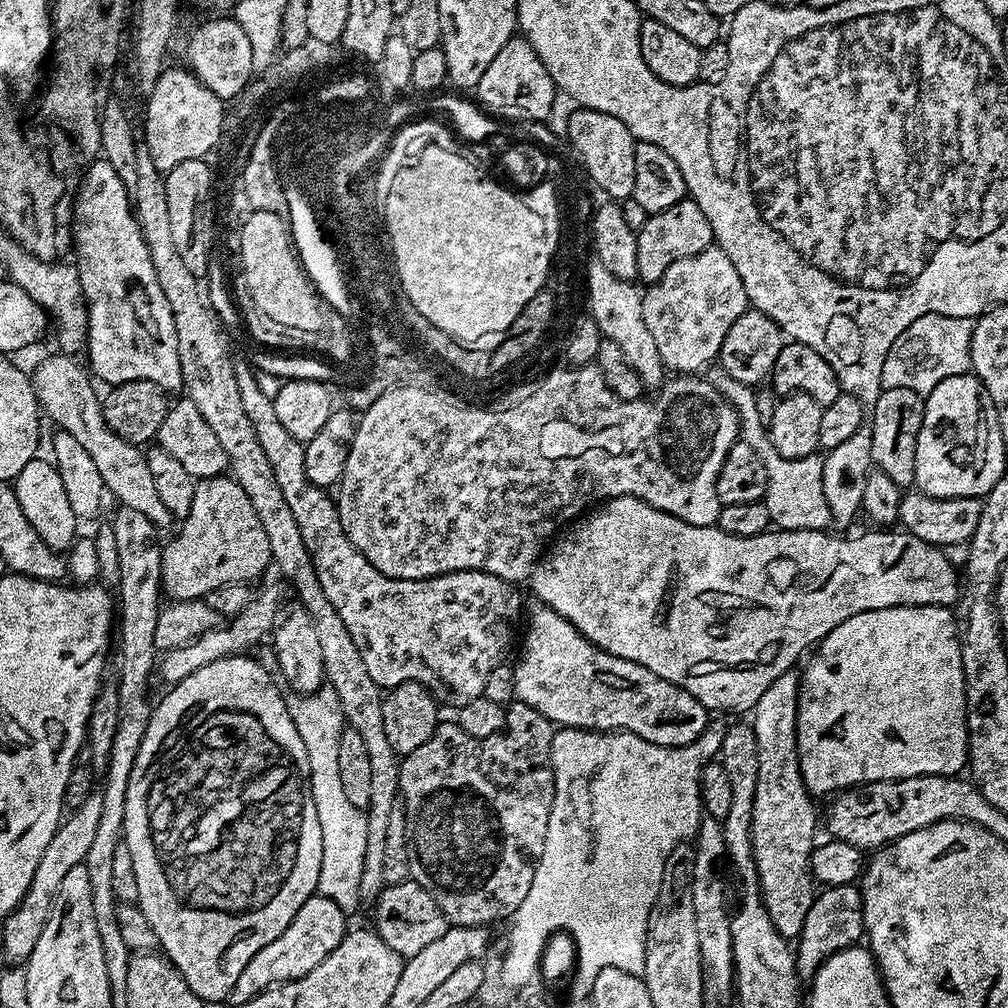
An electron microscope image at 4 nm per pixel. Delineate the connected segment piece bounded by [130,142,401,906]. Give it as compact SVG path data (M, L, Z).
M137 143L136 153L138 182L130 190L130 196L134 201L136 221L144 236L146 250L150 250L150 262L154 262L154 274L158 274L158 286L162 286L162 294L166 294L166 302L170 302L170 314L174 318L174 330L178 338L180 373L184 379L183 391L187 399L198 406L198 414L206 418L210 430L214 430L214 438L218 438L220 448L226 450L231 479L242 486L246 498L250 498L250 506L254 506L254 514L258 514L258 522L262 522L262 530L266 530L272 564L280 567L281 574L296 587L299 607L304 608L314 622L314 631L322 646L322 666L327 687L334 690L347 727L358 730L358 735L366 742L366 751L370 757L370 802L366 809L366 858L362 858L360 898L365 905L372 906L386 887L382 878L386 829L390 823L390 810L397 808L400 794L401 757L396 755L394 746L390 746L390 741L386 739L386 726L382 722L385 693L374 682L374 678L370 678L362 662L362 654L358 654L358 646L354 646L350 630L346 630L346 622L338 618L338 610L334 610L330 598L326 598L322 582L318 582L312 556L302 542L302 530L298 530L298 521L294 519L294 513L290 511L290 505L278 487L278 478L274 478L274 469L258 442L258 434L254 434L254 426L250 426L250 418L246 418L242 397L238 395L236 364L228 357L229 337L220 327L215 312L209 308L201 281L190 274L186 262L182 262L182 254L178 254L178 249L174 247L166 203L165 173L159 172L154 166L154 158L150 158L147 144Z

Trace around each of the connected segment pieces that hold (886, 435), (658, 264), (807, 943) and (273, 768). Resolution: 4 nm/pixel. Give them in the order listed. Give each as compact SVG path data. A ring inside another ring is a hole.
M886 388L878 395L874 409L872 463L875 471L886 474L901 490L915 485L914 458L918 446L918 430L922 430L925 397L914 390Z
M691 198L674 202L670 210L651 213L642 230L636 233L636 241L638 242L636 274L639 283L644 286L656 284L658 278L666 274L666 266L670 266L670 262L678 262L678 258L690 258L690 254L702 254L702 250L713 247L714 244L710 222L706 222L702 206L698 206Z
M829 884L820 891L813 895L806 922L802 922L802 930L794 944L796 972L802 978L815 976L824 959L844 948L859 945L865 935L862 894L856 884Z
M233 654L218 662L210 662L210 666L202 666L202 670L194 670L194 674L171 685L167 689L169 692L153 707L146 726L146 738L142 738L142 746L138 746L138 756L134 758L134 768L130 770L130 784L126 786L122 840L128 845L130 858L134 858L140 909L142 914L146 914L146 922L150 922L159 947L164 947L163 955L172 967L179 970L190 990L205 1002L227 1001L238 982L238 974L246 970L246 962L250 962L262 946L270 946L270 942L274 942L274 938L290 926L300 907L314 895L322 866L322 826L318 822L318 810L312 797L306 745L288 713L286 696L280 693L281 685L277 684L272 681L271 674L258 661L251 660L248 654Z

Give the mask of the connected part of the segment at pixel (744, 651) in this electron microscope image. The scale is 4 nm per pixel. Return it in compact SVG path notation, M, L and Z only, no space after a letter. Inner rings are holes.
M633 496L611 497L592 511L564 530L569 530L569 532L561 531L551 541L547 551L537 560L530 577L532 592L537 596L535 599L547 608L552 608L562 618L566 618L577 632L581 632L592 644L598 645L602 650L618 658L626 658L630 662L638 662L638 666L646 666L646 670L658 674L658 678L666 678L666 682L694 694L694 698L698 698L698 702L702 702L702 706L713 713L751 713L756 707L758 698L766 694L774 678L782 678L782 674L793 671L797 667L796 659L804 651L807 653L813 646L819 645L820 641L830 634L830 630L834 630L842 622L846 622L846 618L854 614L896 608L899 604L952 606L959 600L962 591L962 580L958 575L958 568L947 560L944 552L937 545L922 542L922 538L903 530L864 532L861 536L854 537L853 540L831 536L831 531L828 530L794 530L793 532L769 530L760 536L738 538L726 534L721 528L715 526L711 528L690 526Z

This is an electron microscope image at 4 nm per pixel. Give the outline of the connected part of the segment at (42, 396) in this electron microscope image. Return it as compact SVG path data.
M53 354L37 366L36 373L31 373L30 379L43 415L47 419L49 416L57 424L55 427L59 431L72 435L86 449L86 454L90 454L98 474L102 474L105 489L111 495L113 492L120 504L146 514L146 518L150 518L157 529L164 530L168 523L173 523L174 518L170 510L166 510L162 498L158 498L158 489L154 487L150 466L146 466L145 453L137 445L118 438L105 426L102 400L99 395L96 397L97 385L90 379L89 373L84 373L76 363L71 356Z

